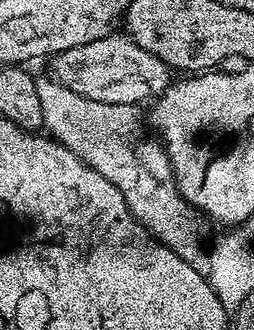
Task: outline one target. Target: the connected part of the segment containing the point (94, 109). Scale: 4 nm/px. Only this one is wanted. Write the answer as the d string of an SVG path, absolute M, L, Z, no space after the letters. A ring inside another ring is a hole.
M54 77L46 78L40 78L37 82L37 97L41 97L41 117L46 134L61 145L65 145L65 149L69 149L78 159L85 161L85 165L97 169L97 173L101 173L105 181L113 181L113 185L117 185L117 189L121 191L121 197L125 197L125 205L129 205L129 213L133 213L135 220L154 239L161 241L173 253L177 253L181 261L193 265L193 269L206 272L205 243L203 247L204 220L200 212L181 197L163 144L152 138L150 134L143 135L145 123L144 120L143 123L139 120L139 115L135 112L138 110L132 105L105 105L105 101L89 101L89 97L81 97L81 93L73 93L73 89L61 85Z

